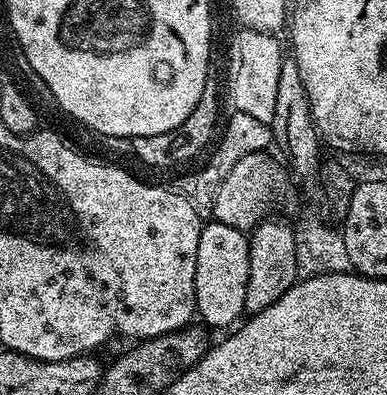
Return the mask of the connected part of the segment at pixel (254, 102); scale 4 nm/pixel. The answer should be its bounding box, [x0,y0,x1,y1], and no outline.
[229,29,283,124]

